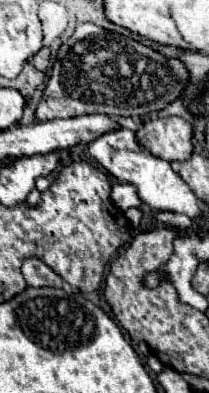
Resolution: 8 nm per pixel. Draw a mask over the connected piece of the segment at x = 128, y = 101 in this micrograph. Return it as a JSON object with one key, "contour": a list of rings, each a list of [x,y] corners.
{"contour":[[[79,24],[71,38],[59,48],[47,88],[35,110],[35,120],[45,122],[95,112],[147,116],[175,102],[187,88],[187,82],[189,70],[179,58],[167,58],[129,36],[115,36],[115,32],[107,32],[95,24]]]}

